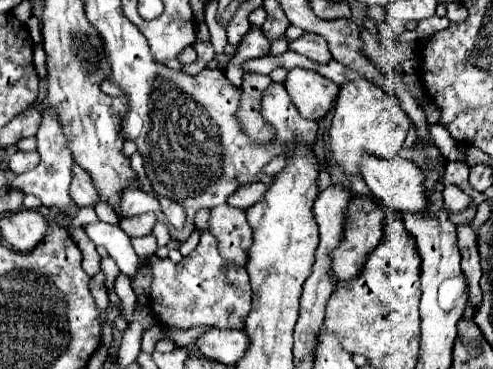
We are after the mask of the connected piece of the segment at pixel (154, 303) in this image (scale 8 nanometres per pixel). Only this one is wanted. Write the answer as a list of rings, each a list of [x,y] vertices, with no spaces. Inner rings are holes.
[[[210,232],[202,234],[196,250],[190,256],[186,256],[180,264],[174,264],[170,258],[160,260],[156,256],[150,256],[150,266],[154,276],[150,292],[150,308],[162,324],[174,328],[194,328],[198,324],[212,324],[214,328],[238,328],[238,330],[244,328],[244,320],[250,312],[250,302],[252,302],[248,272],[244,266],[232,266],[224,258],[220,258],[218,240]]]

